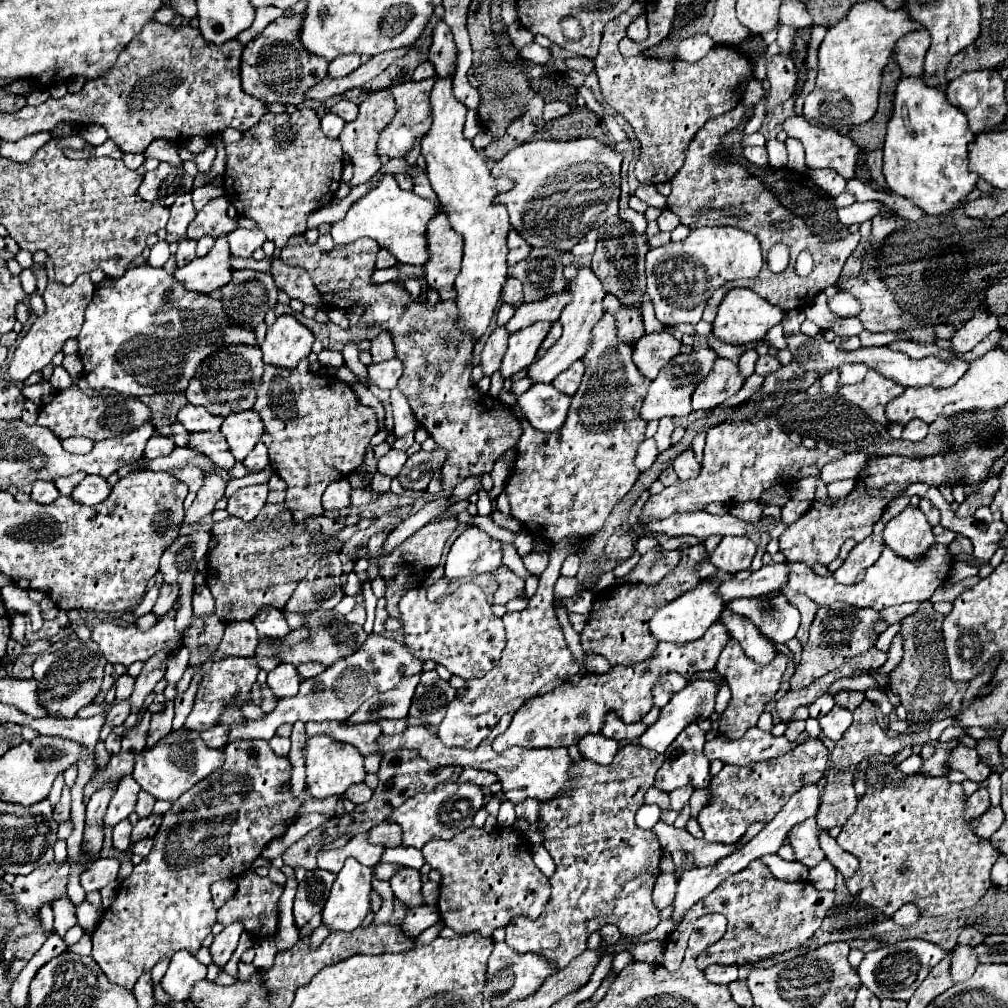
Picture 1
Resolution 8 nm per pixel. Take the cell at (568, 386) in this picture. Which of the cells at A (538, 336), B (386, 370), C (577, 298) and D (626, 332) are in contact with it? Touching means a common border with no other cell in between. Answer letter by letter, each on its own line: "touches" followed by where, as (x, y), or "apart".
A: apart
B: apart
C: touches (565, 369)
D: apart

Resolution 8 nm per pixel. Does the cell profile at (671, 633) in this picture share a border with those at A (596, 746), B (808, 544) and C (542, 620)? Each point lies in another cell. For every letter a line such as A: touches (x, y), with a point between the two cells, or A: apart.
A: apart
B: apart
C: apart

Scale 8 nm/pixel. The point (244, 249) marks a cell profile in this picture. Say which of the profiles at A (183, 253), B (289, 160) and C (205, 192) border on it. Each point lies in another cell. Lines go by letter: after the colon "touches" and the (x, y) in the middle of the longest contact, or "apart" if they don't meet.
A: apart
B: touches (263, 232)
C: apart

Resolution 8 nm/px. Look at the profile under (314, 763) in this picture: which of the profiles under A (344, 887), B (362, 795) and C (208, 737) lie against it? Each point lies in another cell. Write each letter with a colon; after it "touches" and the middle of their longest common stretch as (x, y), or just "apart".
A: apart
B: touches (351, 785)
C: apart

